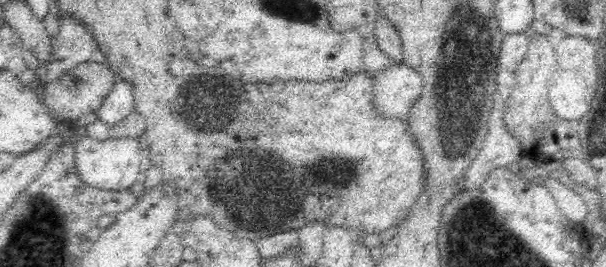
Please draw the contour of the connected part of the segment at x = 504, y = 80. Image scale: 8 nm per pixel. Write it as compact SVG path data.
M524 33L506 34L500 45L498 64L498 92L502 98L508 98L510 86L514 86L515 72L518 63L524 58L528 50L529 38Z

